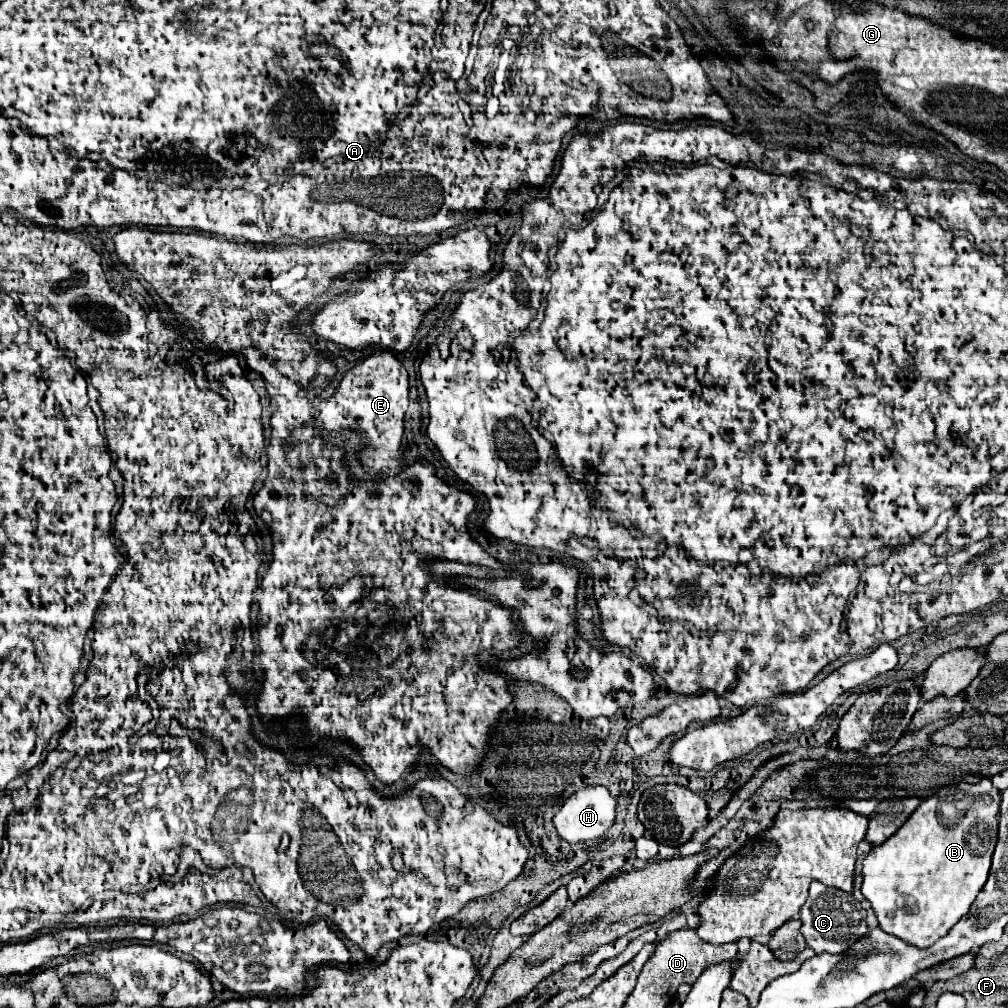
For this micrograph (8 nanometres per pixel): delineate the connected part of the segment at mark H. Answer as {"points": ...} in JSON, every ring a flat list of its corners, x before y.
{"points":[[585,786,577,790,571,798,567,798,563,808,555,814,553,822,555,822,557,834,567,842,585,842,585,840,601,838,613,826,615,806,617,806,617,800,615,796,609,794,605,786]]}

